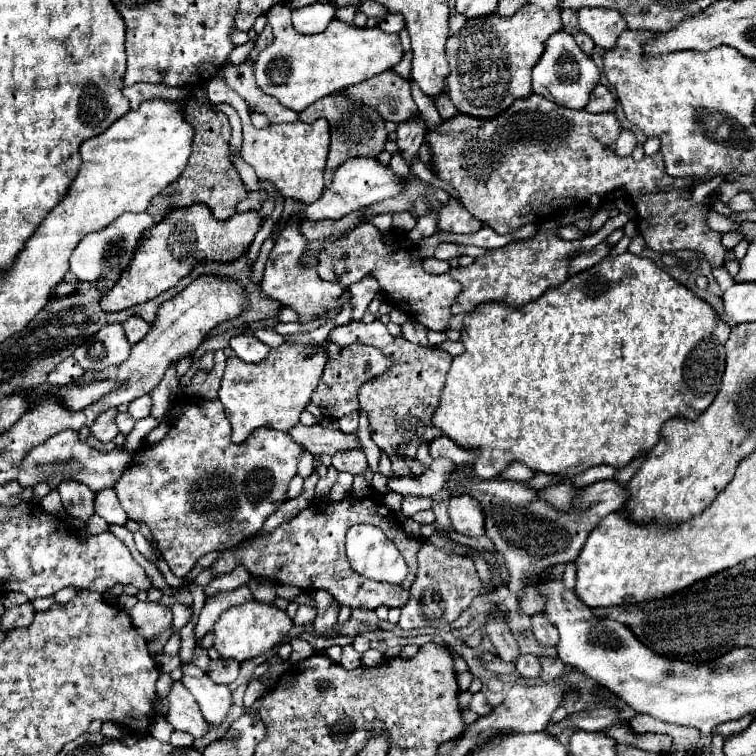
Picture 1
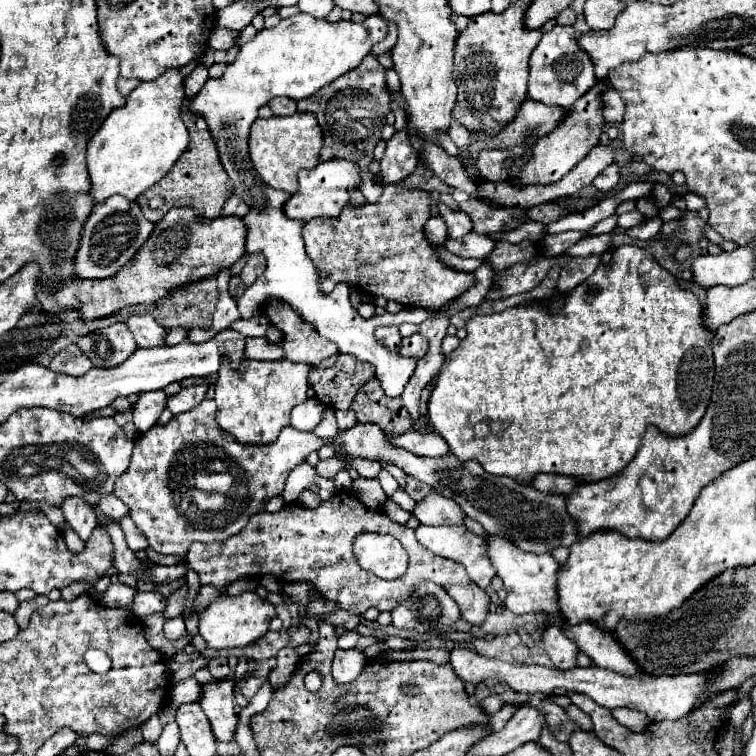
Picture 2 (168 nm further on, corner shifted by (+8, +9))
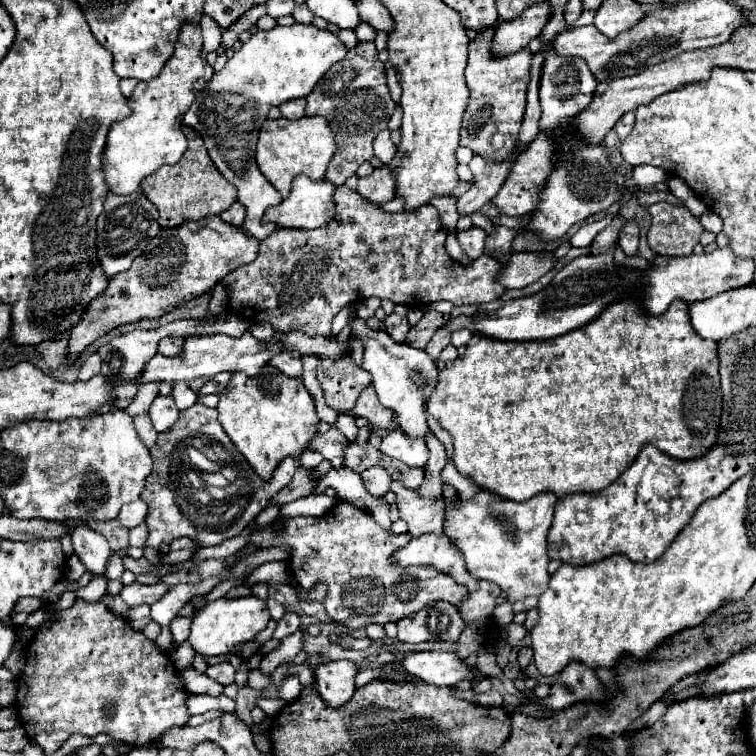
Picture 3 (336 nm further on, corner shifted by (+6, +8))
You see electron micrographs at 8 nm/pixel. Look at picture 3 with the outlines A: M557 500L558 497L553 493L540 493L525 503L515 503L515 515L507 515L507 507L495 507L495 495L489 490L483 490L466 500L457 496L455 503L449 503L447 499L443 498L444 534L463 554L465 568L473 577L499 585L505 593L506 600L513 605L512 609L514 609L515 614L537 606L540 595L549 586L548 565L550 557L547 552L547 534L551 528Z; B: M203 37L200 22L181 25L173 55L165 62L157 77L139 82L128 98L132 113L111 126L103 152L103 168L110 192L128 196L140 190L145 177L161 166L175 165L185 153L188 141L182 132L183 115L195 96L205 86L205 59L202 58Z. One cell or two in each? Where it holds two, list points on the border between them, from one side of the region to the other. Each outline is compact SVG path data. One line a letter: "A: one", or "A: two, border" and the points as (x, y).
A: one
B: one

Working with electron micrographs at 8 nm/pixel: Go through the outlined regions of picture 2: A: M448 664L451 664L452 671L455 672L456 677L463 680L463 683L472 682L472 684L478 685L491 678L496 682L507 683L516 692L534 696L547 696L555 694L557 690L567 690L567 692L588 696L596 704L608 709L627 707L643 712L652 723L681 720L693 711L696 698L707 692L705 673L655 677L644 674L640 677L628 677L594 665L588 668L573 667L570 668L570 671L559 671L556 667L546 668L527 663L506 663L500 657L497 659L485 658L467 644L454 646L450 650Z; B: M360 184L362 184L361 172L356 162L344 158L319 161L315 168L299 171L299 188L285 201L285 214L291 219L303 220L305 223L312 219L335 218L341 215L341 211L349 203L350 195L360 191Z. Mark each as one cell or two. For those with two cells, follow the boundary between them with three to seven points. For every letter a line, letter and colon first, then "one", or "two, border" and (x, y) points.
A: one
B: one

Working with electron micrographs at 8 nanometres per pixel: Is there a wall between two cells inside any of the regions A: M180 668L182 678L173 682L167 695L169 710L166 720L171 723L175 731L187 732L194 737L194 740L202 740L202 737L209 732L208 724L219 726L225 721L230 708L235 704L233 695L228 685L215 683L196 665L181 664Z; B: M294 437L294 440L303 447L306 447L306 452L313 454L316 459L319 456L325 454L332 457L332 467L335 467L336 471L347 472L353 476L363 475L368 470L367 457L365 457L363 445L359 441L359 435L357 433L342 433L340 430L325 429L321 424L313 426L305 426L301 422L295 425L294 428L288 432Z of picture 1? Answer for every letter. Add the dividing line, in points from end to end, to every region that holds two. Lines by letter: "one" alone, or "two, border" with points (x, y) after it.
A: two, border (180, 679), (195, 699), (202, 716), (208, 723)
B: two, border (360, 450), (339, 451), (331, 456)

